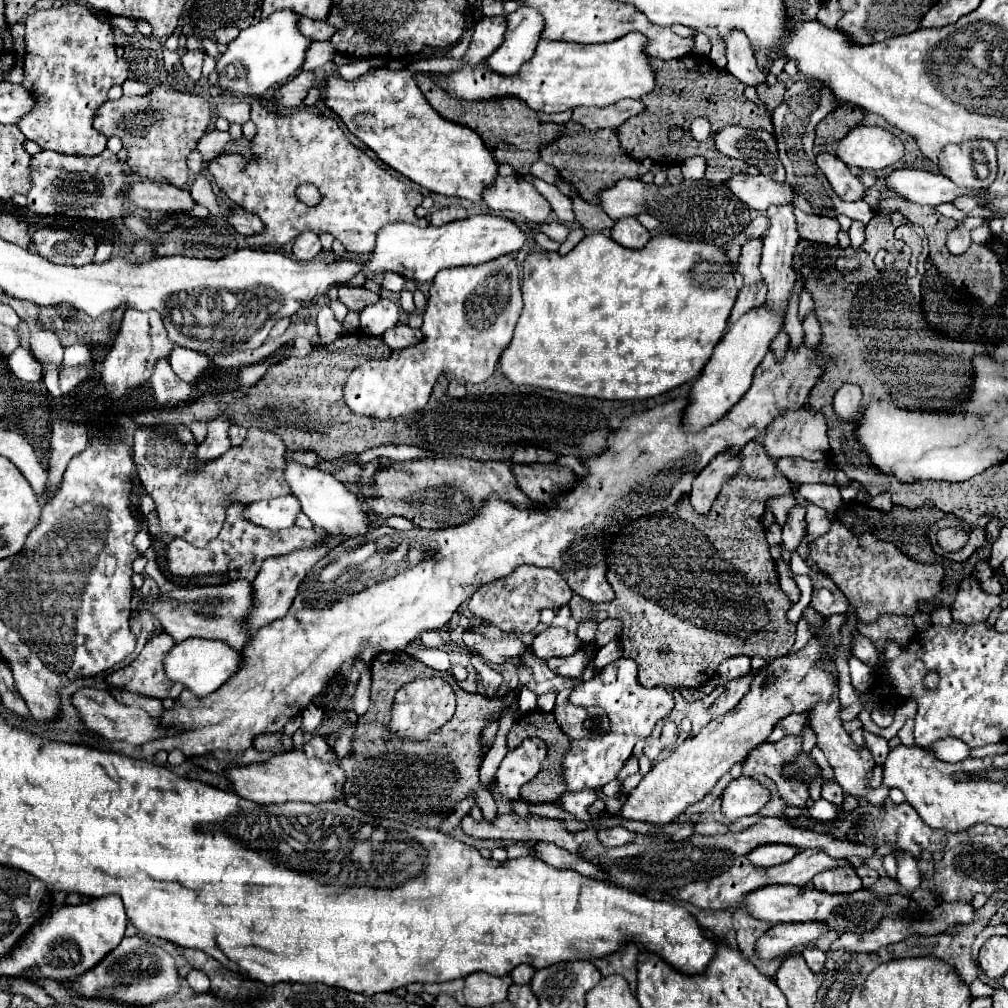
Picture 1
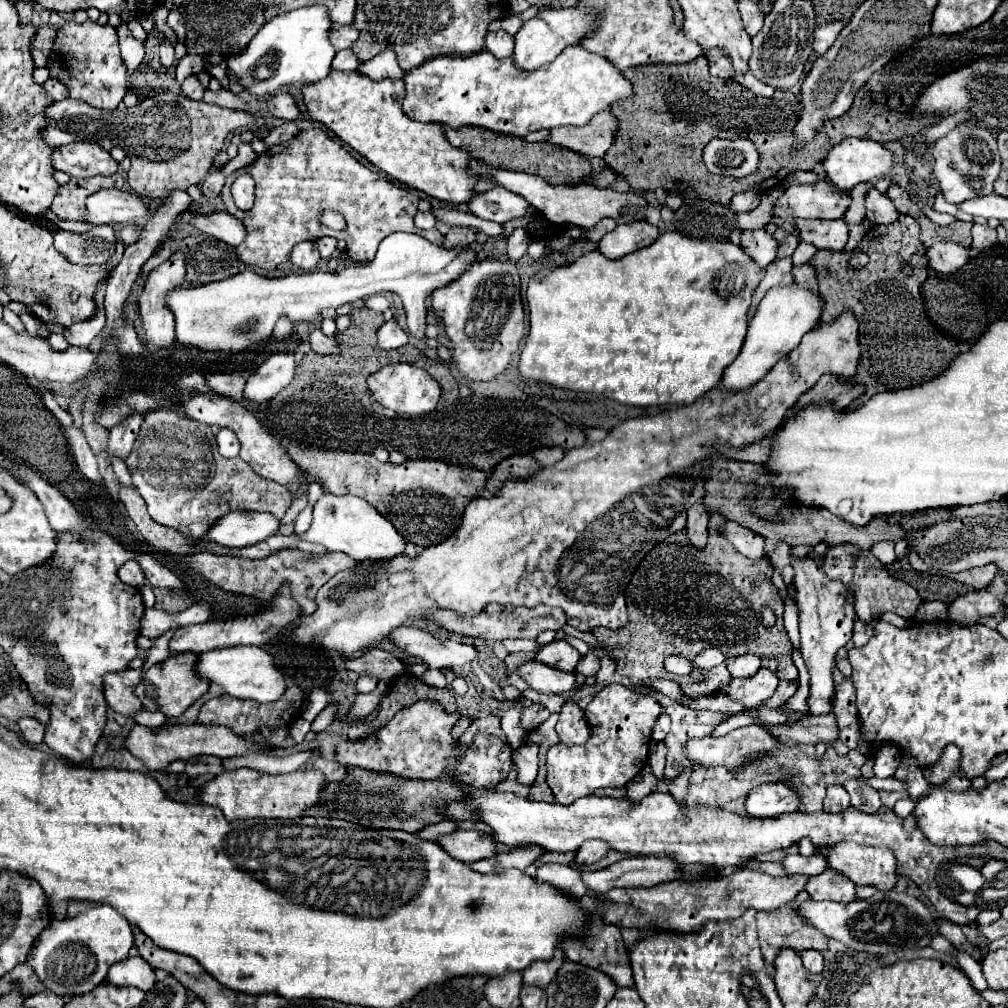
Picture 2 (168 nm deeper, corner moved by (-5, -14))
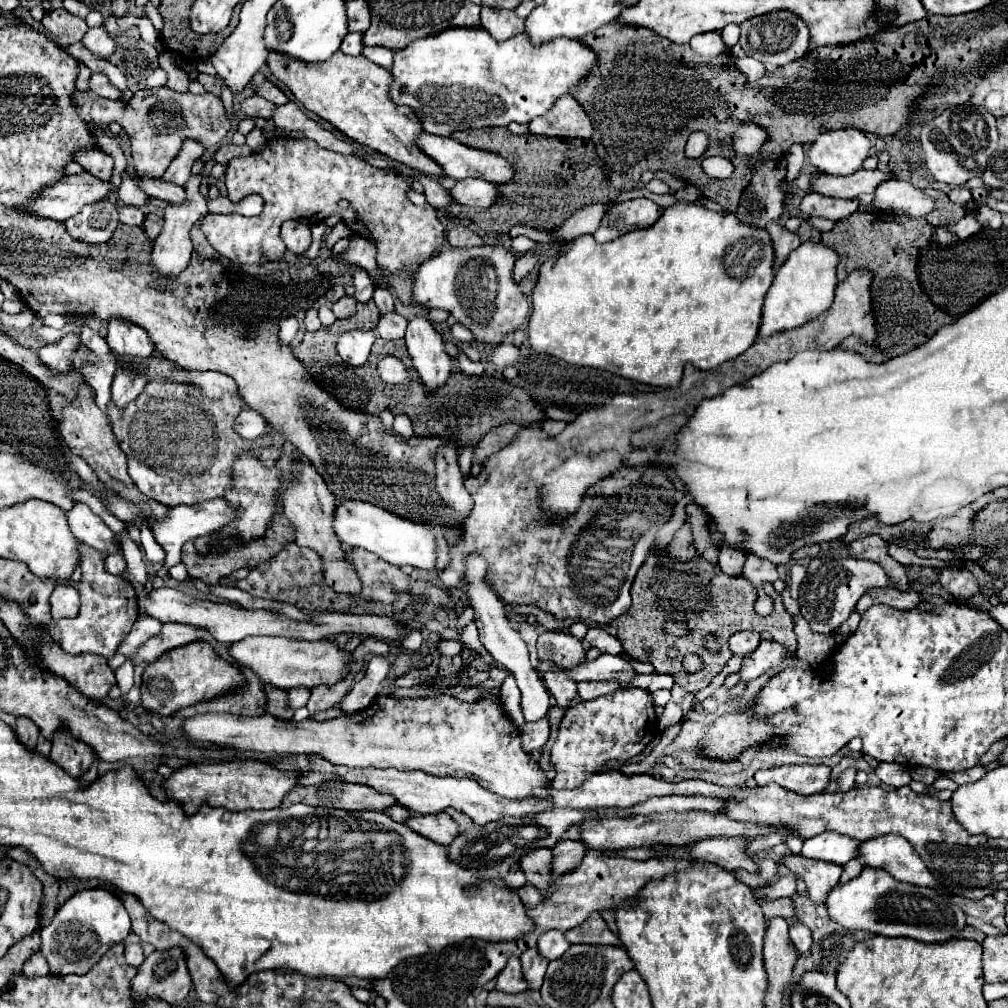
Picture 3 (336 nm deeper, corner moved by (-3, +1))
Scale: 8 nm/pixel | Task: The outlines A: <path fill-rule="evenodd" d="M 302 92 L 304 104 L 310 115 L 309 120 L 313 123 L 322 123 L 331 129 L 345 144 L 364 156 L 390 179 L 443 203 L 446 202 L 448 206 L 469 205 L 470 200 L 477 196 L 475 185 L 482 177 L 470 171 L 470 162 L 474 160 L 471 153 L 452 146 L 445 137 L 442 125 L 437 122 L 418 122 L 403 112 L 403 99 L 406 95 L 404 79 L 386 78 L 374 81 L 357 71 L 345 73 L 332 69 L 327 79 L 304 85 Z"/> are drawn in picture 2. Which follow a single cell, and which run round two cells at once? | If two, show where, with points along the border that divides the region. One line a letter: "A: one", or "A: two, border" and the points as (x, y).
A: one

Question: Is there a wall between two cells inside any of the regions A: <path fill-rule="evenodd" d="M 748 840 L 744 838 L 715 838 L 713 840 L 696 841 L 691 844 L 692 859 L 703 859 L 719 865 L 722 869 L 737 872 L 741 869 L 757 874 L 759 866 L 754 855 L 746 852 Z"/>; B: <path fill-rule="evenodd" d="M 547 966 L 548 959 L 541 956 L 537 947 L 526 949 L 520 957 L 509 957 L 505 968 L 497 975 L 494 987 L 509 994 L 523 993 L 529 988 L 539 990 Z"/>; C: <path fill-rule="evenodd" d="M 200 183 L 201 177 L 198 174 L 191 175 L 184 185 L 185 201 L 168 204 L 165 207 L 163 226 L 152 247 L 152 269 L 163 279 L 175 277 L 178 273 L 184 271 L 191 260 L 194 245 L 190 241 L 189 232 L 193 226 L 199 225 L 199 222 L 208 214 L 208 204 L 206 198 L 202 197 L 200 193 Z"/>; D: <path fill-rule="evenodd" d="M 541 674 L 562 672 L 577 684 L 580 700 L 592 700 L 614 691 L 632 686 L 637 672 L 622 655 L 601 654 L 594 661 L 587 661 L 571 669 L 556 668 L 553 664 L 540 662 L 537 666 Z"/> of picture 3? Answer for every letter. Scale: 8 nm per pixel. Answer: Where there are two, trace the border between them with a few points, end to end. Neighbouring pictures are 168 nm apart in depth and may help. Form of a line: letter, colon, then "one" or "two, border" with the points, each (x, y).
A: one
B: two, border (520, 957), (521, 972), (530, 987)
C: one
D: two, border (576, 682), (586, 679), (610, 680), (619, 688)

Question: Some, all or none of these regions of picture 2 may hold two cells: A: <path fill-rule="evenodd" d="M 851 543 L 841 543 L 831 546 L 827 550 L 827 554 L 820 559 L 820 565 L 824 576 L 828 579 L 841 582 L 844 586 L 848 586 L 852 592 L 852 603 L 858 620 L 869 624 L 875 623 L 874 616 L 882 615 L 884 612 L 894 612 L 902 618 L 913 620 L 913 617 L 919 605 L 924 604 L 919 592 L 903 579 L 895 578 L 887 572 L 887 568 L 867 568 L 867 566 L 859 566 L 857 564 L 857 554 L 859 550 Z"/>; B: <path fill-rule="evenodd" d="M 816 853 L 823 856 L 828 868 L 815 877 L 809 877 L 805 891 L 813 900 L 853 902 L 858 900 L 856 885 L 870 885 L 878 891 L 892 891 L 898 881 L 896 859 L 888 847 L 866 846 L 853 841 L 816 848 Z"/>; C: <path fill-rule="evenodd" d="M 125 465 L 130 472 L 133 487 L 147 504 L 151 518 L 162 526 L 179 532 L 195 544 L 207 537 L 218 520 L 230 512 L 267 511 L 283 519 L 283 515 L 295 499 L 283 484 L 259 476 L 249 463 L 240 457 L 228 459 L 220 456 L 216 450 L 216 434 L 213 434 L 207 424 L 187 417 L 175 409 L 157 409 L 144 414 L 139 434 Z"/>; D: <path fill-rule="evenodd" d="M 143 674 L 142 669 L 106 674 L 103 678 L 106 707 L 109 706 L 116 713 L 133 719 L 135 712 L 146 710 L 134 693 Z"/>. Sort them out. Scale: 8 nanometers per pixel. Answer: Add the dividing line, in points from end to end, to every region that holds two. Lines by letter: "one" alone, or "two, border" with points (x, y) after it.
A: one
B: two, border (828, 868), (831, 867), (836, 871), (840, 871), (856, 884)
C: one
D: one

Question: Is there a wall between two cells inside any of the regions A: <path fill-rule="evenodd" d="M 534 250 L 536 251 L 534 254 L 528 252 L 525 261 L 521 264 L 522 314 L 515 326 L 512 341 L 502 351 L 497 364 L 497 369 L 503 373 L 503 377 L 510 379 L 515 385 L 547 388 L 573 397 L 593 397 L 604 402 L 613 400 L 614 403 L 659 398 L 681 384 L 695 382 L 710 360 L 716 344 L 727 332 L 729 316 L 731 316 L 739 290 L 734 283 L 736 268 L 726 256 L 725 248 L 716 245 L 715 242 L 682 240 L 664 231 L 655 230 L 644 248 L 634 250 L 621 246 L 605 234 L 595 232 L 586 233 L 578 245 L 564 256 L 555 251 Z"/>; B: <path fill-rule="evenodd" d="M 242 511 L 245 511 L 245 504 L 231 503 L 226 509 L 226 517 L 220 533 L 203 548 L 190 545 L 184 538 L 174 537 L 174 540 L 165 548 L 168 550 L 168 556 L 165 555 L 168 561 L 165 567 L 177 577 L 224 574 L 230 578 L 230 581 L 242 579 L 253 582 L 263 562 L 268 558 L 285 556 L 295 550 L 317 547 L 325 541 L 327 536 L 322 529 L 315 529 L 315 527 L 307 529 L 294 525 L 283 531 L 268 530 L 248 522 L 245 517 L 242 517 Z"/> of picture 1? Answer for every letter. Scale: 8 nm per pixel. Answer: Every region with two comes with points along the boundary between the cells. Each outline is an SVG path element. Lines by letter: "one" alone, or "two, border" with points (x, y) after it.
A: one
B: one

